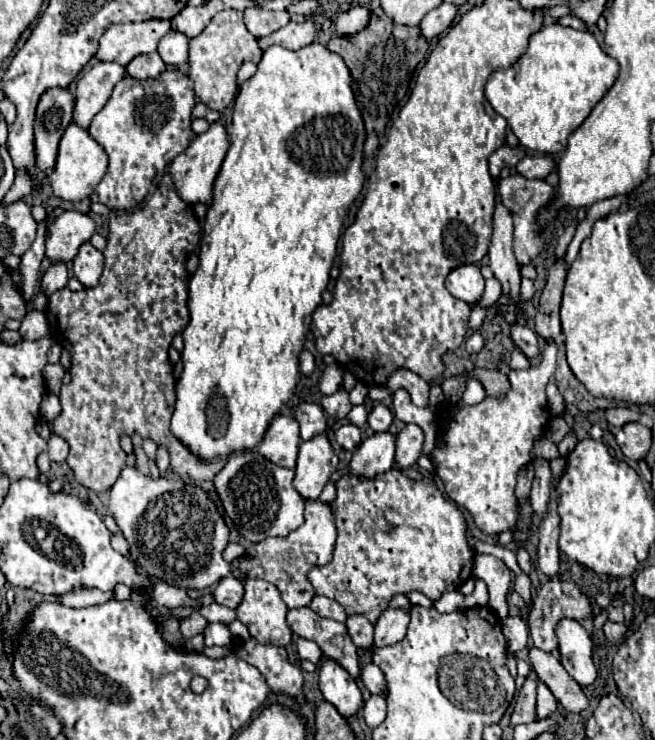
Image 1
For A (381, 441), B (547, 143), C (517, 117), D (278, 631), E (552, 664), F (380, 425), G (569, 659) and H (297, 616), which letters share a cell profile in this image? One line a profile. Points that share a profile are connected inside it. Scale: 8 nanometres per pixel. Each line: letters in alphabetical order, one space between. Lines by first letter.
A
B C
D
E
F
G
H

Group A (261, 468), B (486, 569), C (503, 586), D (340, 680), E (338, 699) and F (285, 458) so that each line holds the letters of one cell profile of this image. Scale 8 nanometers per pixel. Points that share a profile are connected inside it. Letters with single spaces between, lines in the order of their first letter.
A
B C
D E
F

